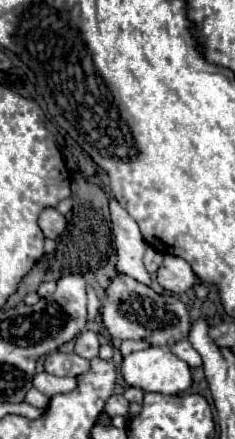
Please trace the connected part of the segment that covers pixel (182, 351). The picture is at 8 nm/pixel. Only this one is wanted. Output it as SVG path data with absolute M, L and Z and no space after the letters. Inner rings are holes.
M178 341L170 347L170 351L180 357L182 361L186 361L190 367L200 367L202 365L202 357L200 353L196 353L196 349L190 345L190 341Z

